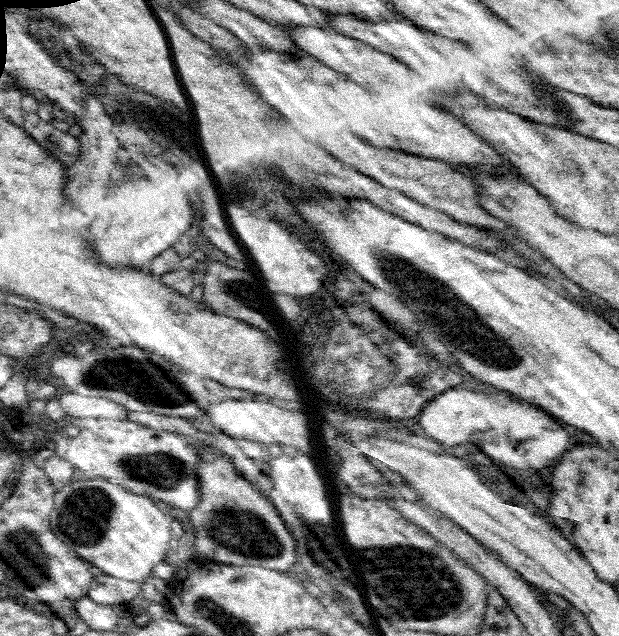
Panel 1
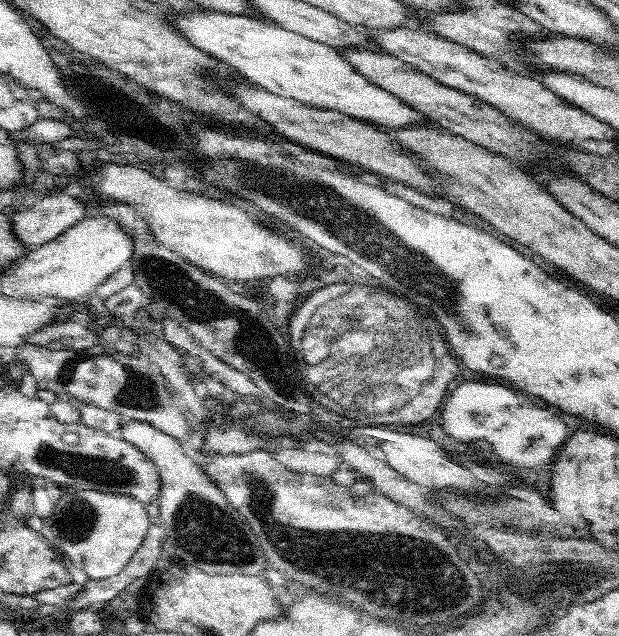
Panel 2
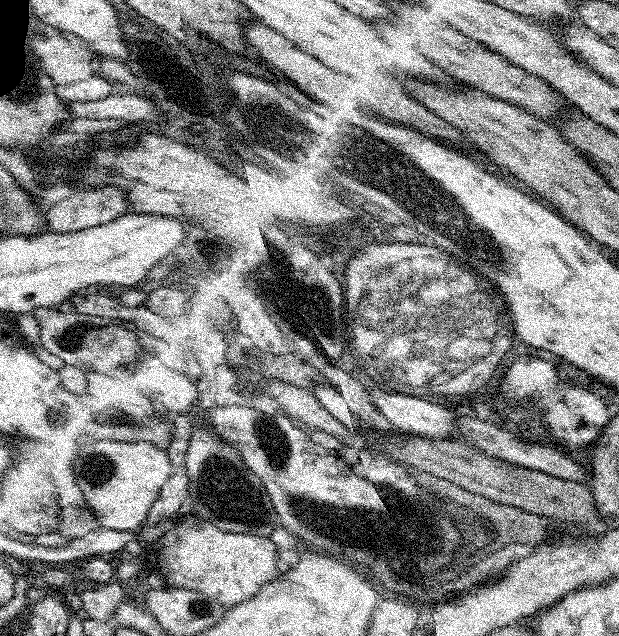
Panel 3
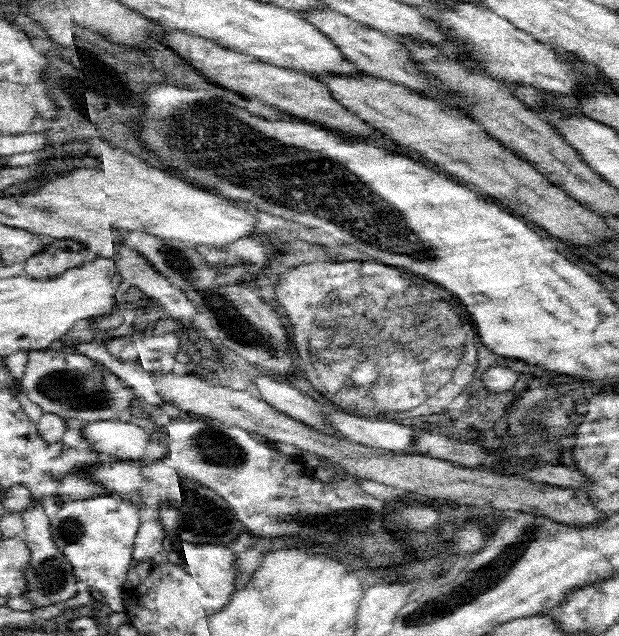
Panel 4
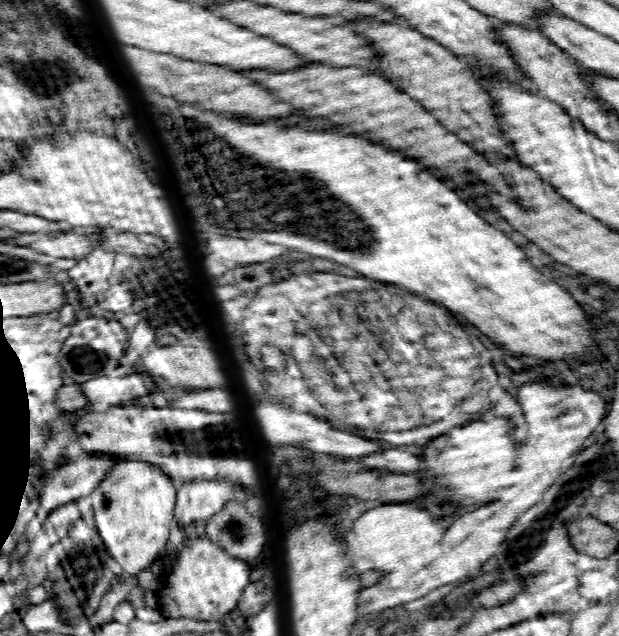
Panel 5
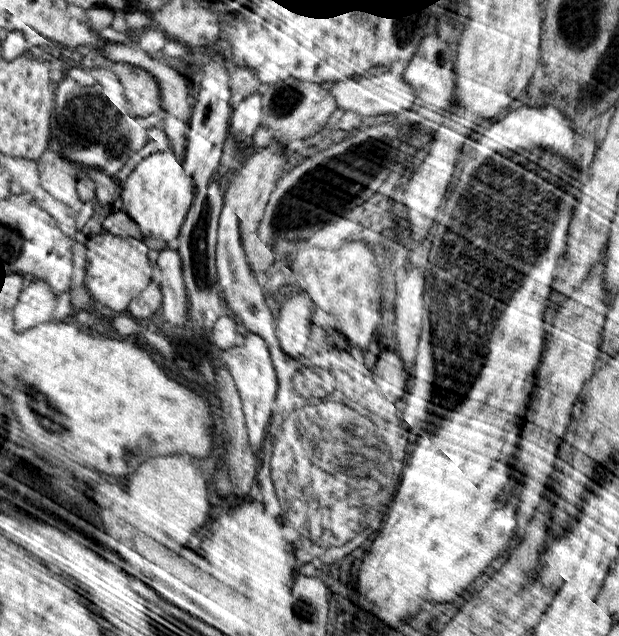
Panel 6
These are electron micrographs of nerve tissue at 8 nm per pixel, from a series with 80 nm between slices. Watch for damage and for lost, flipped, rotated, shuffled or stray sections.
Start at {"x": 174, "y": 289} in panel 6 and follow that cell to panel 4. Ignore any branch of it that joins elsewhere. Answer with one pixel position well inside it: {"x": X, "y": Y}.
{"x": 149, "y": 539}

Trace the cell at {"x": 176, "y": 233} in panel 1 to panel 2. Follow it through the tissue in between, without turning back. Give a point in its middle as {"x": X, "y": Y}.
{"x": 71, "y": 267}

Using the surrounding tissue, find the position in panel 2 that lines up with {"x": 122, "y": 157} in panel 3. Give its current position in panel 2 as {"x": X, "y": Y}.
{"x": 61, "y": 176}

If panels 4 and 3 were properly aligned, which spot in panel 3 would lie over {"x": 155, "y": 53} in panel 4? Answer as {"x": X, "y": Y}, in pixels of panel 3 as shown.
{"x": 208, "y": 23}

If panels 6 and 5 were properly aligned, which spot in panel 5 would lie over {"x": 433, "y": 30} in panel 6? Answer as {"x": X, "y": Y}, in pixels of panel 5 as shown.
{"x": 40, "y": 244}

